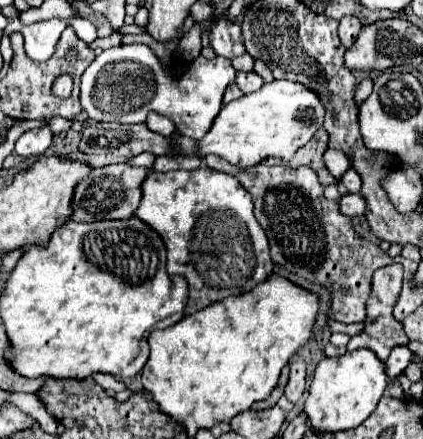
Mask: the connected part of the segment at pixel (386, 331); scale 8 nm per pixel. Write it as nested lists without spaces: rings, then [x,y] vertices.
[[[391,263],[387,267],[381,267],[373,273],[373,291],[371,291],[371,297],[367,301],[367,319],[365,319],[365,331],[357,337],[351,337],[349,345],[347,345],[347,351],[355,351],[355,349],[361,349],[361,347],[367,347],[371,351],[375,351],[379,355],[379,359],[387,359],[389,357],[389,351],[395,347],[395,345],[407,345],[407,335],[403,331],[403,325],[401,321],[397,321],[393,317],[393,305],[395,305],[395,299],[399,297],[401,293],[401,277],[403,277],[403,265],[399,263]]]

